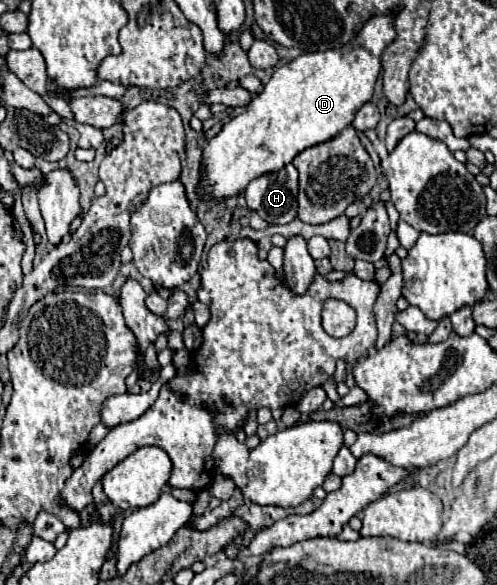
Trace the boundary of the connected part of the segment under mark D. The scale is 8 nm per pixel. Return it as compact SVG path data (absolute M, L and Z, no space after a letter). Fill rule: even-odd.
M373 16L367 24L363 24L361 32L353 42L343 46L341 50L327 50L327 52L311 52L295 58L289 64L275 68L271 80L263 86L263 92L257 94L255 100L249 102L243 114L235 116L227 122L217 136L209 140L203 150L203 176L197 184L195 192L203 198L213 196L215 200L233 198L243 194L247 184L257 176L279 172L285 164L289 164L299 152L321 144L325 140L335 138L343 128L347 128L355 116L355 112L371 100L377 76L381 72L381 52L387 44L395 40L393 20L389 16Z

